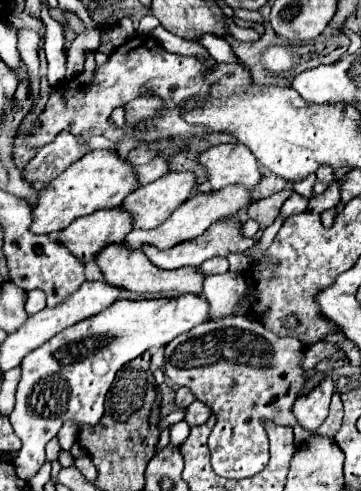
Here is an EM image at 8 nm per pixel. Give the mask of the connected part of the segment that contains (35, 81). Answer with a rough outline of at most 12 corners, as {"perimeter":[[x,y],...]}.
{"perimeter":[[18,30],[18,52],[28,66],[33,106],[39,99],[38,32]]}

